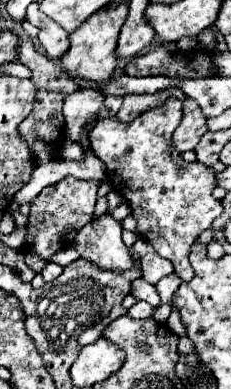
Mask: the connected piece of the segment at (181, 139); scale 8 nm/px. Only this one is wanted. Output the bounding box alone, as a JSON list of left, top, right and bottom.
[173,99,207,153]

